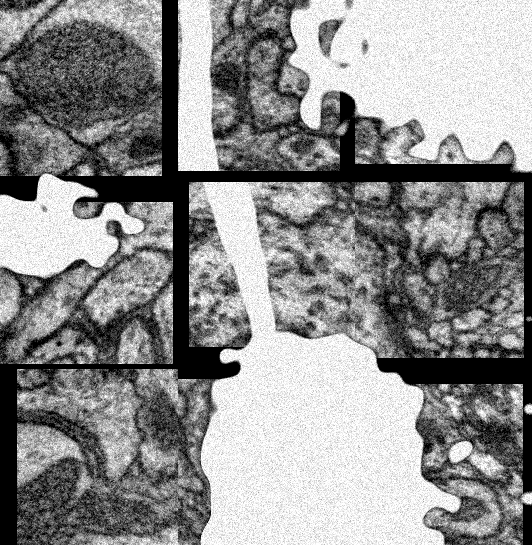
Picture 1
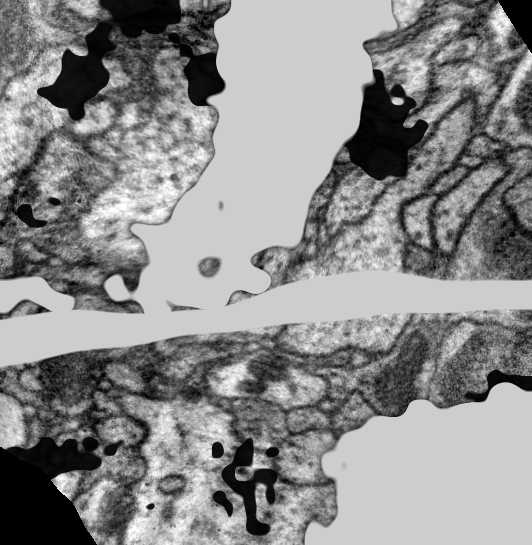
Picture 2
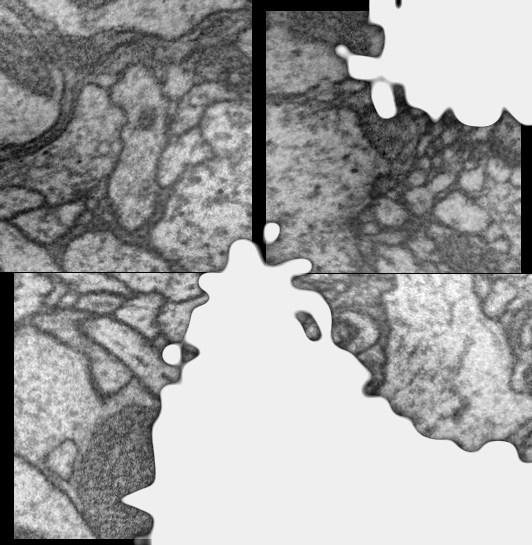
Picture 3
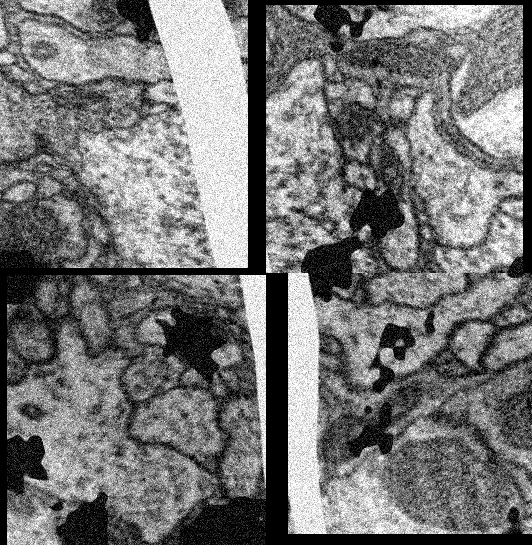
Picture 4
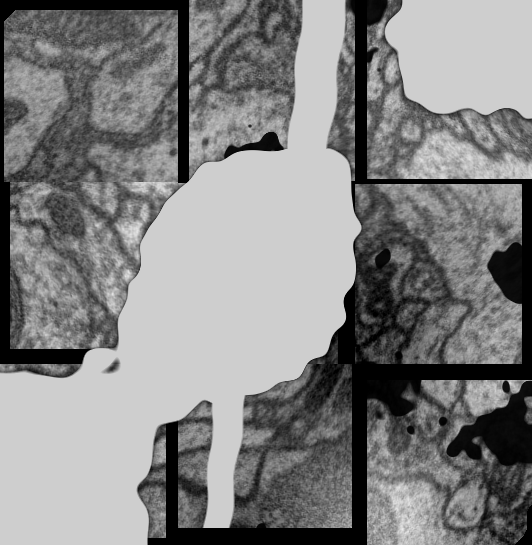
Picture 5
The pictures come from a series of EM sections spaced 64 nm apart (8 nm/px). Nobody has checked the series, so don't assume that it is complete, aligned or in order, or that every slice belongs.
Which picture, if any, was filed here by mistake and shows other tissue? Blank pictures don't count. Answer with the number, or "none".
none

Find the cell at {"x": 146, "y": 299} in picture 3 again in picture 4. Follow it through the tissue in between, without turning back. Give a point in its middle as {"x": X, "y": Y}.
{"x": 469, "y": 342}

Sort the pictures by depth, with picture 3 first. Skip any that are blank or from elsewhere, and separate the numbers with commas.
3, 5, 1, 2, 4

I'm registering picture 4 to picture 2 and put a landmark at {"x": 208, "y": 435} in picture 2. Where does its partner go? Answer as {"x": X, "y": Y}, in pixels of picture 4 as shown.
{"x": 99, "y": 381}

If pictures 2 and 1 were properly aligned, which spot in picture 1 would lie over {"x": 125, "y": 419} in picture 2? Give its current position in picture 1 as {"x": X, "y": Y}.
{"x": 477, "y": 229}

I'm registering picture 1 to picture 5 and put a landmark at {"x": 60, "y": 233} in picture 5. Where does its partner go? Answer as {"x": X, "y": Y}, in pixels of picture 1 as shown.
{"x": 152, "y": 426}

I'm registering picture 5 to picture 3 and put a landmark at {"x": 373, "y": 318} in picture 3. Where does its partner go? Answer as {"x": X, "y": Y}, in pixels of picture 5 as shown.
{"x": 396, "y": 247}

